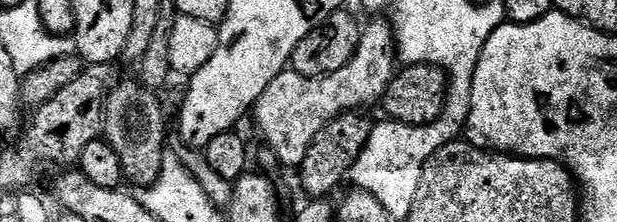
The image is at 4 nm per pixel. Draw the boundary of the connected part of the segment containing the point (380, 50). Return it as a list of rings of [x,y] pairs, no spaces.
[[[384,19],[372,21],[363,26],[358,51],[342,71],[325,77],[304,77],[291,71],[280,73],[274,83],[262,91],[254,106],[256,125],[273,158],[284,165],[299,167],[306,159],[310,143],[314,143],[314,135],[318,135],[326,123],[343,113],[367,110],[367,105],[375,101],[383,102],[394,76],[395,44],[391,24]]]

